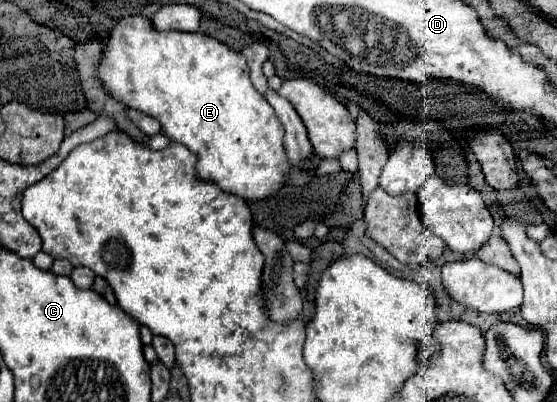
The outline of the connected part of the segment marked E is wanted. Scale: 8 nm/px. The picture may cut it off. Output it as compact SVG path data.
M128 16L116 24L110 38L106 40L98 78L116 100L124 102L128 108L154 116L170 140L184 144L196 154L198 180L212 180L222 192L250 200L274 196L286 184L292 164L284 150L284 130L280 132L282 124L276 118L274 108L250 82L244 56L230 50L220 40L204 34L156 32L148 18Z

